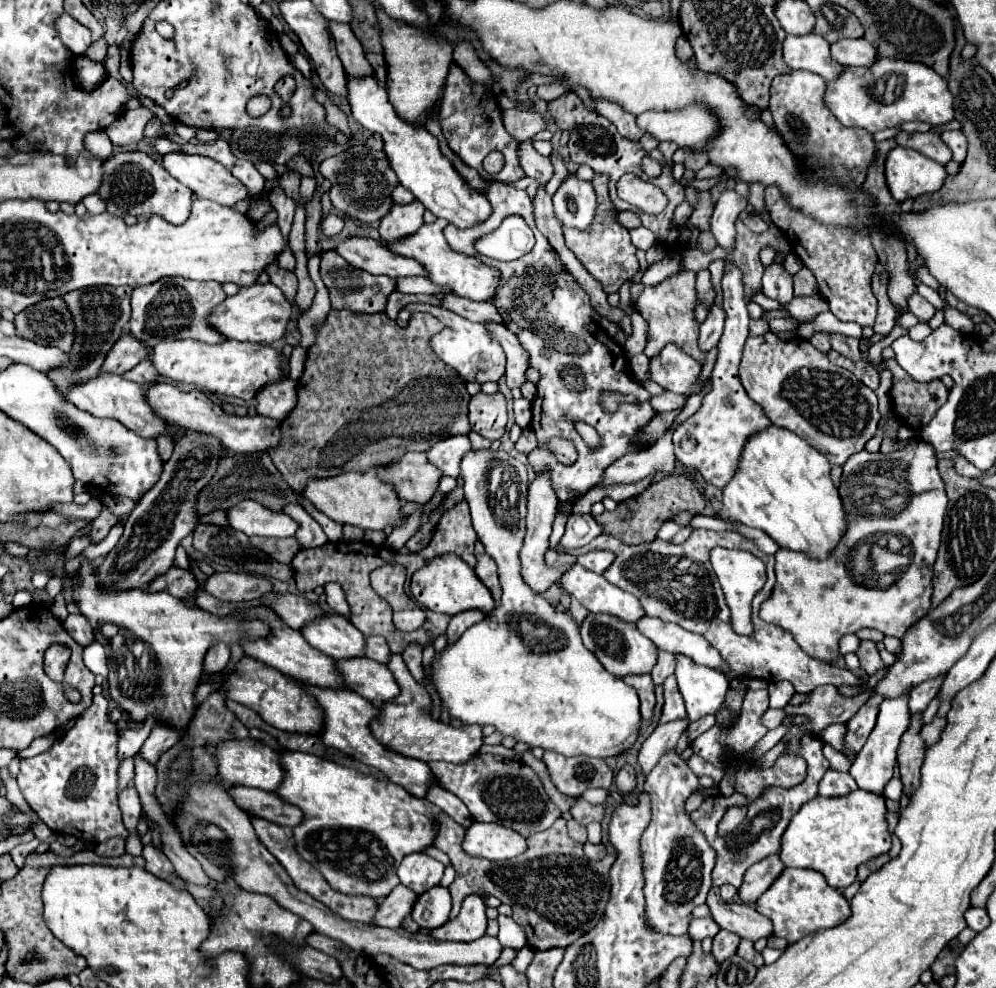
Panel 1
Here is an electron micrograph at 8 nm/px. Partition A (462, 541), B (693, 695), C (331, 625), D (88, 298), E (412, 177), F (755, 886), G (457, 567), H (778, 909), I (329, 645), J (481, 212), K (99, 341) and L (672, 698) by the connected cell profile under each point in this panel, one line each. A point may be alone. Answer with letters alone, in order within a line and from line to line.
A
B
C I
D K
E J
F
G
H
L

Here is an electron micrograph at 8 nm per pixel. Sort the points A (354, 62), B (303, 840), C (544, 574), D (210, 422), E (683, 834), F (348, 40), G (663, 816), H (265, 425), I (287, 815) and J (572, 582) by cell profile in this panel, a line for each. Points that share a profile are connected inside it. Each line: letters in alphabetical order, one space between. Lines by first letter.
A F
B
C
D H
E G
I
J

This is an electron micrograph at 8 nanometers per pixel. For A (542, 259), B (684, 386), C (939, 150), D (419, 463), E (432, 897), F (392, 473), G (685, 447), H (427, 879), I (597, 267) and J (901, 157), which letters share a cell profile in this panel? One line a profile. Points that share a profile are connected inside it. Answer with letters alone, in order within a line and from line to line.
A
B
C
D F
E
G
H
I
J

